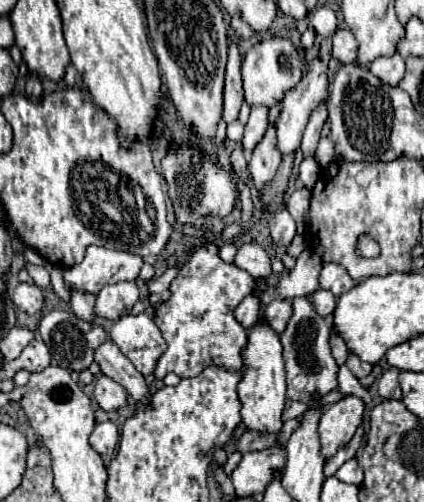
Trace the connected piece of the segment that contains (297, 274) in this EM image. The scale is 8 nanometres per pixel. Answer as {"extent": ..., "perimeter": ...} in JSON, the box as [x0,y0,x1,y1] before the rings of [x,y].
{"extent":[278,250,322,300],"perimeter":[[[304,250],[296,260],[296,268],[282,274],[278,282],[280,298],[292,300],[296,296],[308,296],[320,290],[320,284],[318,284],[320,270],[322,270],[322,258],[312,250]]]}

